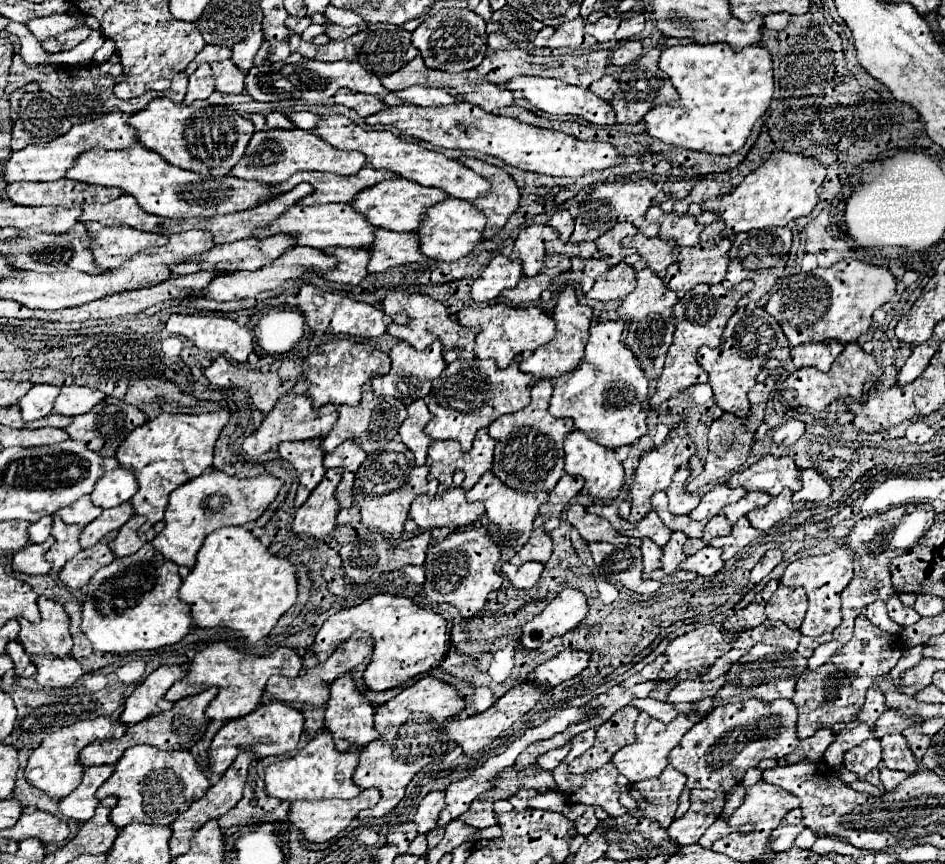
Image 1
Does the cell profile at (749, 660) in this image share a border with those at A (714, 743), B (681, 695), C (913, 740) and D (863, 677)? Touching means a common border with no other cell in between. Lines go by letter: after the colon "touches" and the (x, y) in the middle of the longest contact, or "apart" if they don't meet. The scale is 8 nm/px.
A: touches (759, 699)
B: touches (722, 686)
C: apart
D: touches (795, 684)

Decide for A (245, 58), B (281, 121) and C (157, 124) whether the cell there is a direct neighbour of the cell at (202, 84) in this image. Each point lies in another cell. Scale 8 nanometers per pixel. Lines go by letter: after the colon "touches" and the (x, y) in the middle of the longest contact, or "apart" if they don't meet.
A: apart
B: apart
C: touches (194, 102)

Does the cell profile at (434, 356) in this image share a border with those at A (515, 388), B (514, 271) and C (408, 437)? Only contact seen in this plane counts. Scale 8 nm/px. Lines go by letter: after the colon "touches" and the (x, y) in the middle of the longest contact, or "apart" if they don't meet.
A: touches (432, 380)
B: apart
C: touches (415, 401)

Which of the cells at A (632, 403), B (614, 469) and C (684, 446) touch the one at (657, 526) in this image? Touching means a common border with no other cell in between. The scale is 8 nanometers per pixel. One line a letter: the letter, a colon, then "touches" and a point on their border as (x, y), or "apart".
A: apart
B: apart
C: touches (643, 517)

